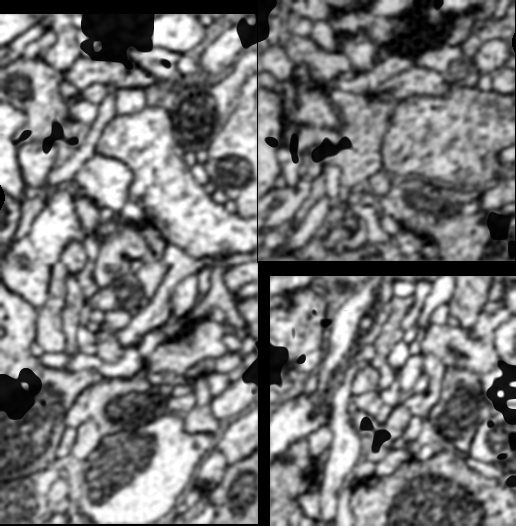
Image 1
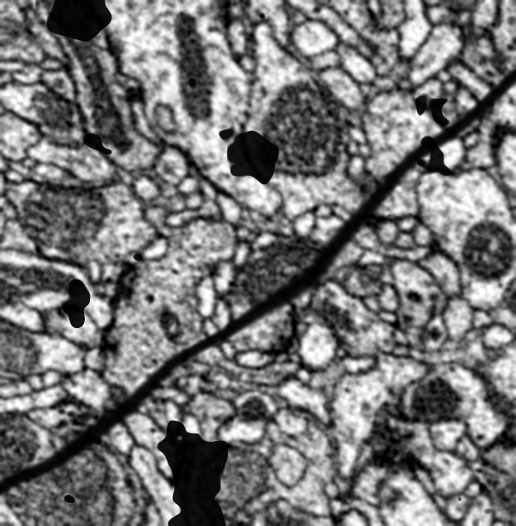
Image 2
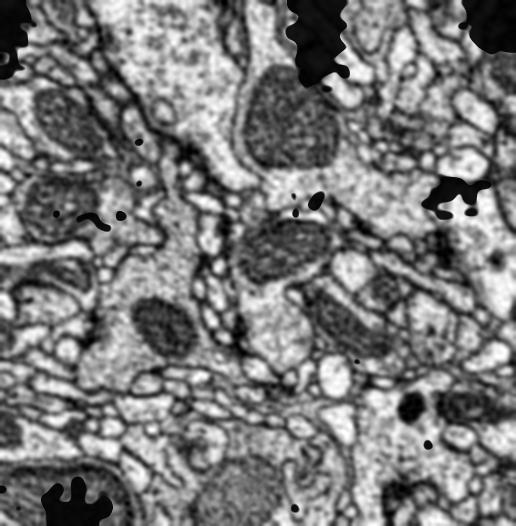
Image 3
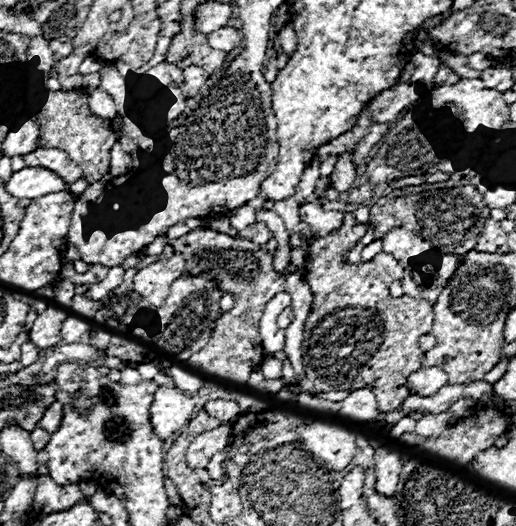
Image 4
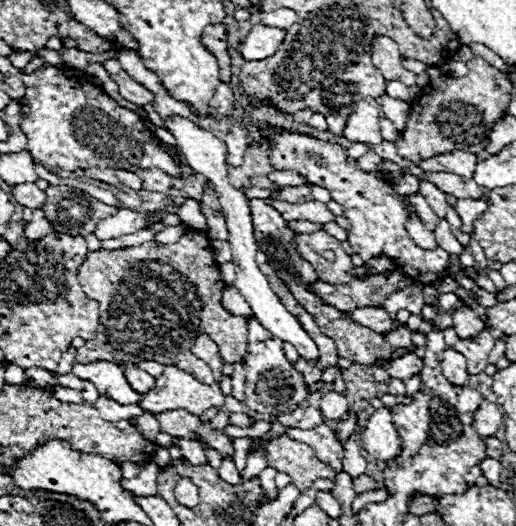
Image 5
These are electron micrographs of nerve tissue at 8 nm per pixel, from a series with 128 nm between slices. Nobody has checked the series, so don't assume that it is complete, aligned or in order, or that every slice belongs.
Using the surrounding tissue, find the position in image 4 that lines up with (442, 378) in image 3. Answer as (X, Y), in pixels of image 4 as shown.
(79, 365)

